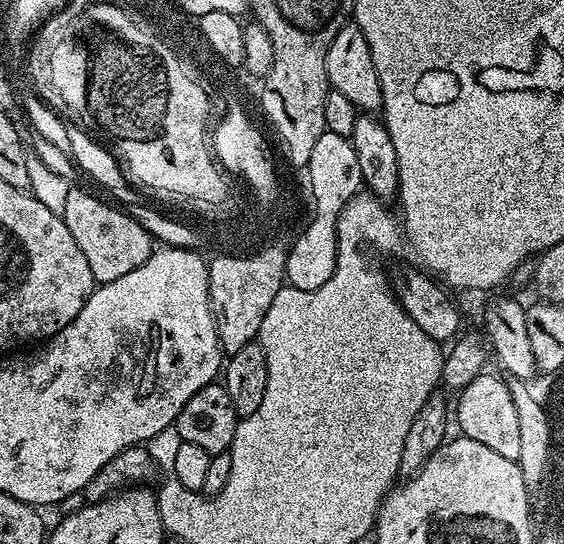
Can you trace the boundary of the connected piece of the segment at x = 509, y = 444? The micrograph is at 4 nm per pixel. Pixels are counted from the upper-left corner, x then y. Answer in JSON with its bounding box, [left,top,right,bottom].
[455,370,520,461]

